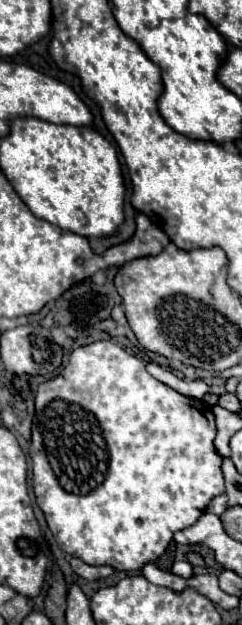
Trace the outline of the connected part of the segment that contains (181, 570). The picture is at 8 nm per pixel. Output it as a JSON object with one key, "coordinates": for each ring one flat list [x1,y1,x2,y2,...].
{"coordinates":[[175,561,171,572,186,579,194,575,193,568,188,561]]}

